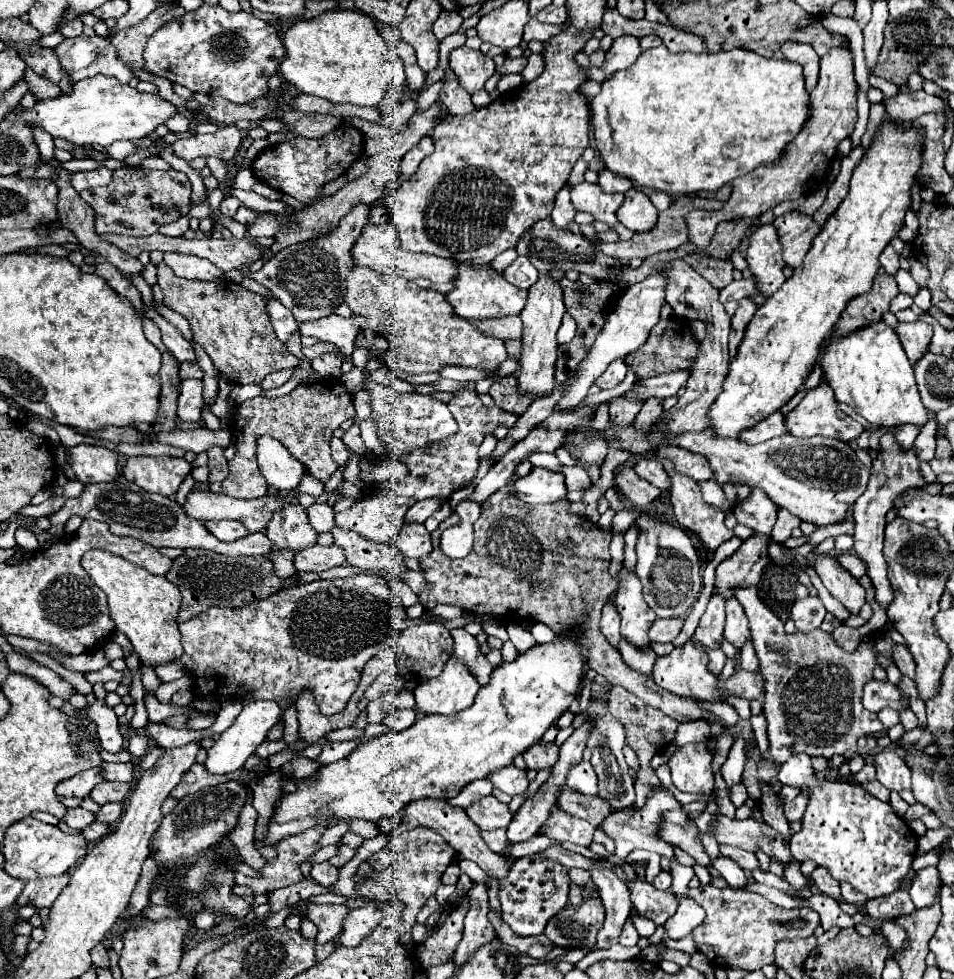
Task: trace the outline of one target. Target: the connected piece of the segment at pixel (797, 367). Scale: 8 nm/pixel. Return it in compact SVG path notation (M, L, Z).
M891 120L883 128L879 128L871 148L865 152L863 160L853 170L847 198L829 216L823 230L813 240L813 246L807 252L803 264L795 268L793 276L787 278L785 284L773 296L769 296L763 306L759 306L753 320L749 322L733 360L729 362L729 372L723 380L723 390L707 412L707 420L711 422L709 430L717 438L739 440L739 434L743 430L749 430L761 420L765 420L769 414L779 412L805 384L807 376L811 374L819 358L821 342L835 330L835 324L839 322L841 310L847 306L847 302L857 294L869 290L881 266L877 260L879 254L885 250L889 240L897 234L897 230L903 224L905 212L911 206L911 186L919 170L921 142L921 132L909 128L899 130L891 124Z

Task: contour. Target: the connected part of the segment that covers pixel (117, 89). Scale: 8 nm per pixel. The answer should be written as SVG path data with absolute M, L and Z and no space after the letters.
M103 74L75 82L69 94L63 92L57 98L37 100L33 108L13 108L13 114L21 118L31 130L41 128L53 138L61 138L73 146L109 146L115 140L143 138L177 112L178 109L169 101L137 92L129 84L121 84L117 78Z

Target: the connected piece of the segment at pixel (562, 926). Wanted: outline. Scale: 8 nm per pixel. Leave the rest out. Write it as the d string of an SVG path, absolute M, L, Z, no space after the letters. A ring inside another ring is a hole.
M601 900L583 902L577 910L563 908L545 928L545 936L561 948L595 948L597 932L603 928L605 908Z

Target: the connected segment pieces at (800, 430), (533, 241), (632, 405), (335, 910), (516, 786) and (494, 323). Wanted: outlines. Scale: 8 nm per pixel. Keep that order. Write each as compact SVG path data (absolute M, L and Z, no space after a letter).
M825 384L809 390L801 404L787 414L785 424L789 426L789 434L793 436L809 438L819 434L839 438L843 442L859 438L859 434L865 430L859 422L837 408L833 390L829 390L829 386Z
M543 218L541 222L535 222L523 236L521 242L517 244L517 254L527 256L539 272L551 272L551 270L577 270L581 274L589 274L597 280L605 280L605 266L613 266L615 258L605 258L605 254L597 254L593 250L591 242L585 242L583 236L573 234L567 228L557 228L551 218Z
M623 394L613 398L611 406L609 406L609 414L611 414L611 420L617 424L617 426L625 426L629 422L633 422L633 418L637 416L637 412L641 410L641 406L645 404L645 400L627 400Z
M307 902L307 918L319 928L315 938L317 944L335 942L341 932L341 922L347 914L347 906L343 904L315 904Z
M509 766L505 770L497 770L489 776L495 788L501 792L507 792L509 796L525 796L529 790L529 780L525 776L525 770L519 770L517 766Z
M505 316L493 318L491 322L473 322L485 334L499 338L499 340L521 340L523 336L523 322L519 316Z

